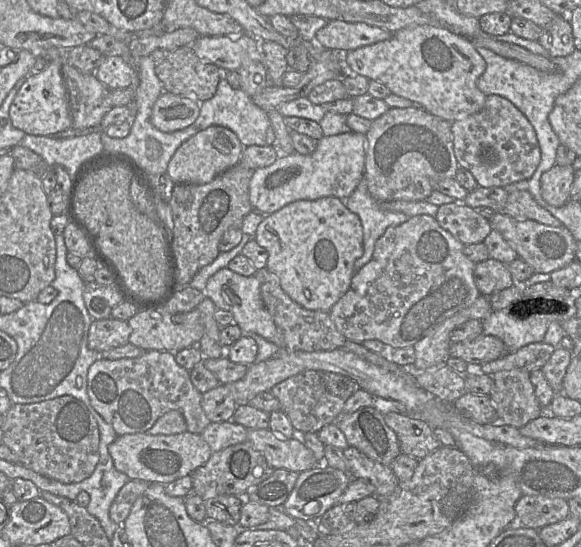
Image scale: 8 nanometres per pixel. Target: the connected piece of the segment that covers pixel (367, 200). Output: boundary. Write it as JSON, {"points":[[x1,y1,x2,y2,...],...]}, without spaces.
{"points":[[363,177,353,193,342,200,346,207,355,213,363,227,363,255,354,263,357,272,368,263,374,253,376,241,392,226,407,221,409,216,381,208,381,202,376,200,369,192,367,181]]}

